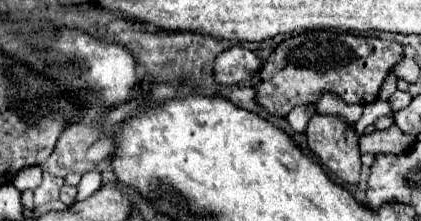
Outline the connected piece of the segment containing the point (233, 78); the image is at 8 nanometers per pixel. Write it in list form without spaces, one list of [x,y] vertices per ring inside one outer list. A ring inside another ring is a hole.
[[[233,46],[217,56],[215,80],[219,84],[237,84],[249,76],[255,78],[259,74],[261,66],[263,66],[263,62],[255,52],[251,52],[243,46]]]

